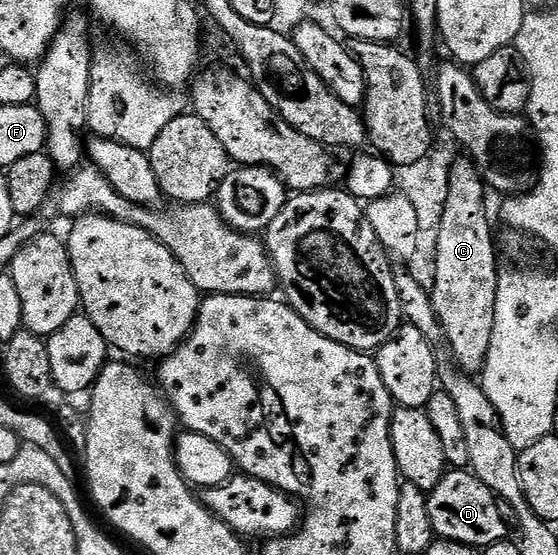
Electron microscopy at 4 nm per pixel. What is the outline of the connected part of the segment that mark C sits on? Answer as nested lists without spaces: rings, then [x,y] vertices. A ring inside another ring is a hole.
[[[458,157],[449,171],[449,192],[442,214],[441,229],[437,241],[437,269],[430,296],[436,318],[445,333],[445,341],[452,350],[455,363],[465,373],[484,370],[486,353],[490,349],[490,333],[494,333],[494,301],[501,272],[496,271],[498,243],[492,239],[492,227],[488,224],[488,207],[484,204],[486,188],[484,179],[467,157]]]

